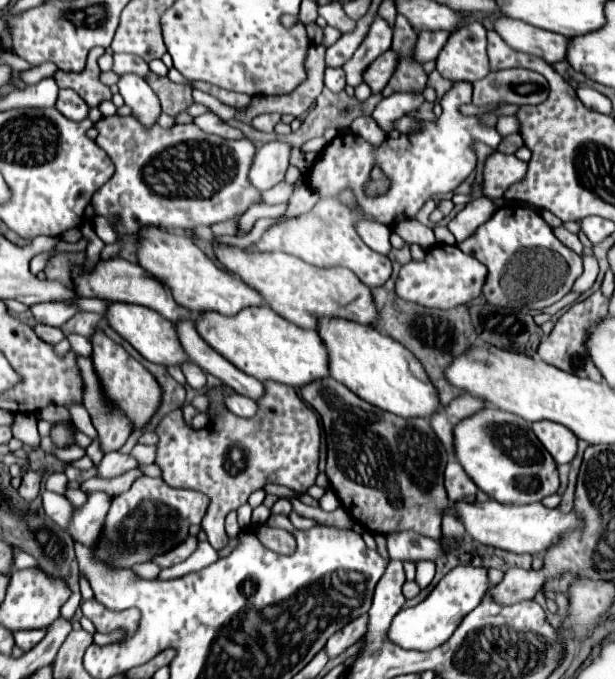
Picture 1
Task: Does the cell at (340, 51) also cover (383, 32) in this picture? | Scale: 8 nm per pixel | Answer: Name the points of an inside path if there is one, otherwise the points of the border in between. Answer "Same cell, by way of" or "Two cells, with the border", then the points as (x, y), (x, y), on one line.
Two cells, with the border (342, 67), (342, 65), (355, 53), (356, 47), (360, 46), (360, 43), (363, 41), (363, 38), (367, 35), (370, 18)

